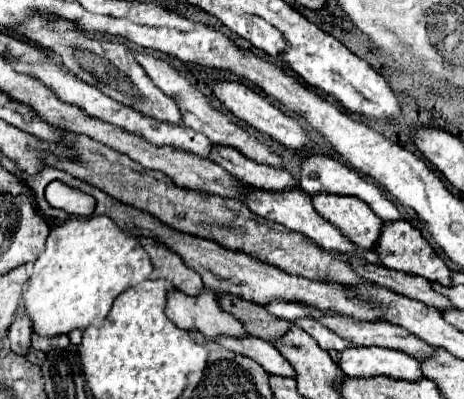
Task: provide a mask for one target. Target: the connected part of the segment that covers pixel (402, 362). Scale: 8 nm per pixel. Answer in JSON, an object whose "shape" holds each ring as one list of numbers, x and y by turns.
{"shape":[[354,346,354,350,344,350,342,354,334,354,330,350,330,356,350,378,388,376,394,380,408,380,408,382,424,378,416,358,390,348]]}

